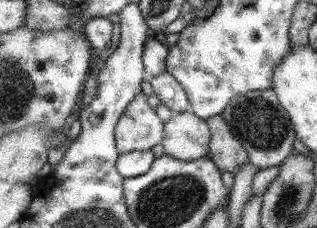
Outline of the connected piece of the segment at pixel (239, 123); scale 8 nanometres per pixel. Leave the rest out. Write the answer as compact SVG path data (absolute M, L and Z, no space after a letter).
M275 90L250 91L239 95L228 103L222 116L229 127L232 127L233 135L249 152L250 161L261 170L281 165L293 153L293 145L298 138L296 128L289 112L281 105Z

